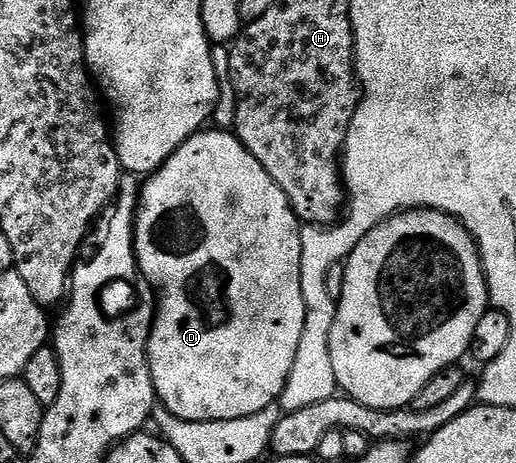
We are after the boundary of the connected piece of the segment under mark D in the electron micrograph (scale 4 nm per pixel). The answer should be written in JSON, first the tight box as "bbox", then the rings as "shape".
{"bbox":[136,127,306,421],"shape":[[[216,127],[194,133],[190,139],[186,139],[186,143],[182,143],[178,151],[166,159],[164,166],[145,181],[148,182],[139,186],[136,202],[136,265],[140,268],[141,278],[160,292],[160,310],[157,313],[155,310],[152,334],[148,337],[148,366],[156,388],[157,402],[178,419],[188,421],[242,419],[279,402],[280,393],[288,382],[290,367],[294,367],[294,355],[298,355],[298,343],[302,343],[302,327],[306,323],[306,303],[302,299],[300,282],[302,223],[290,207],[282,187],[278,187],[278,183],[266,175],[262,163],[258,163],[258,159],[246,151],[235,132],[221,131]]]}

